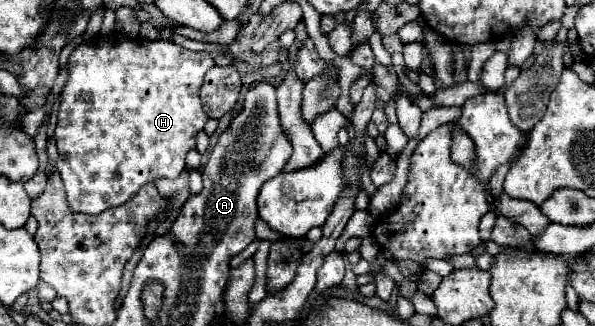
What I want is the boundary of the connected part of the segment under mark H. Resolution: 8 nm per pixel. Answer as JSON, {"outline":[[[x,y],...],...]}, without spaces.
{"outline":[[[98,35],[98,37],[92,37],[90,41],[86,43],[80,43],[72,55],[70,55],[70,61],[68,61],[68,79],[66,79],[66,85],[60,93],[60,107],[58,107],[58,125],[56,125],[56,149],[58,149],[58,161],[56,161],[56,171],[60,173],[62,177],[62,183],[66,187],[66,193],[68,193],[68,201],[70,201],[70,209],[74,209],[76,213],[90,213],[90,215],[96,215],[96,213],[102,213],[110,207],[118,207],[118,205],[124,205],[128,203],[144,185],[160,179],[160,177],[168,177],[168,179],[176,179],[184,167],[186,167],[186,153],[190,149],[196,147],[196,135],[200,131],[204,131],[204,125],[208,121],[208,115],[204,113],[202,109],[202,101],[200,101],[200,87],[202,87],[202,81],[204,81],[204,75],[206,71],[214,67],[214,61],[208,53],[194,53],[194,51],[188,51],[180,45],[174,45],[172,41],[148,41],[148,39],[142,39],[142,37],[124,37],[124,35],[112,35],[112,37],[106,37],[106,35]]]}

